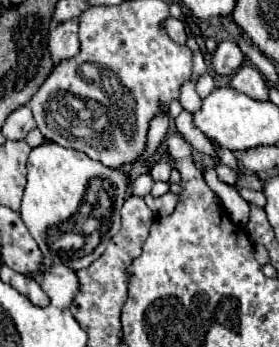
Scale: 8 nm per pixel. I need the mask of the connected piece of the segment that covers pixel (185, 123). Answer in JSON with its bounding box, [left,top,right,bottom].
[175,110,217,158]

